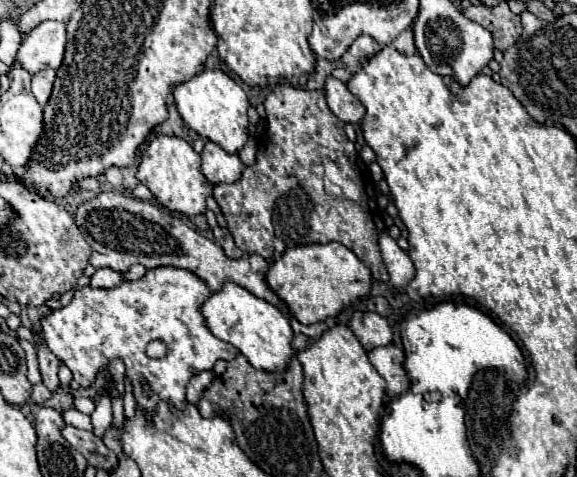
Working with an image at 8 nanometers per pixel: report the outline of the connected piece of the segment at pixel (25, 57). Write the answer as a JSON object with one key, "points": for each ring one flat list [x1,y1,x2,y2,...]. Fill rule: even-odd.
{"points":[[42,23,22,41,16,61,32,75,52,67,58,69,66,48,66,23]]}

